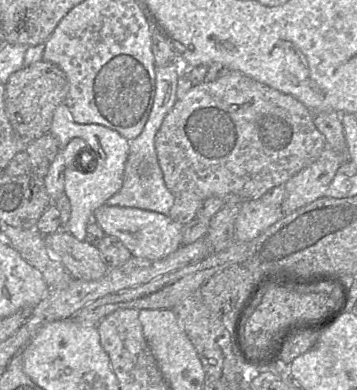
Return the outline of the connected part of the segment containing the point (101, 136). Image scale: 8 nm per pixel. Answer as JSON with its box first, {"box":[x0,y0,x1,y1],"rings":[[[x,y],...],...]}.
{"box":[50,104,129,241],"rings":[[[65,104],[59,105],[52,116],[50,132],[56,138],[59,149],[65,147],[72,139],[81,138],[91,151],[89,165],[75,164],[67,167],[64,174],[65,194],[71,203],[71,216],[64,230],[70,232],[80,241],[86,241],[87,225],[93,220],[95,210],[116,194],[123,185],[125,164],[129,153],[129,141],[115,130],[98,124],[75,123],[68,114]]]}

